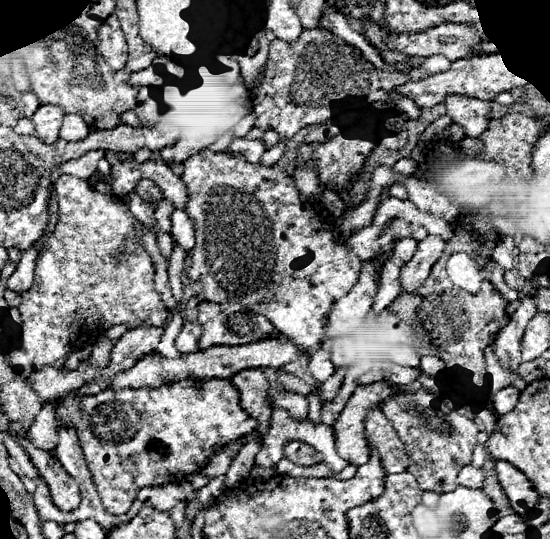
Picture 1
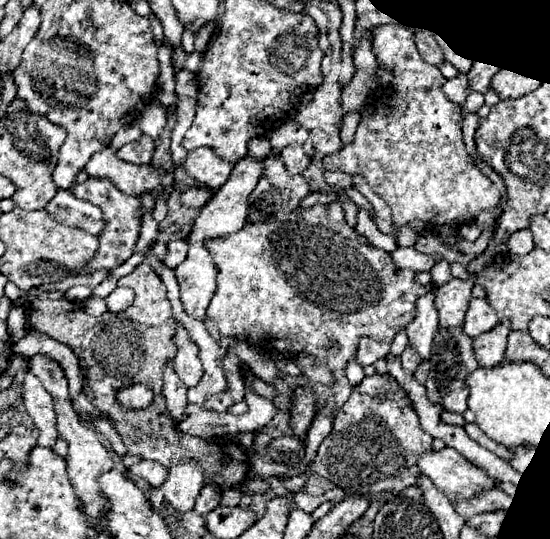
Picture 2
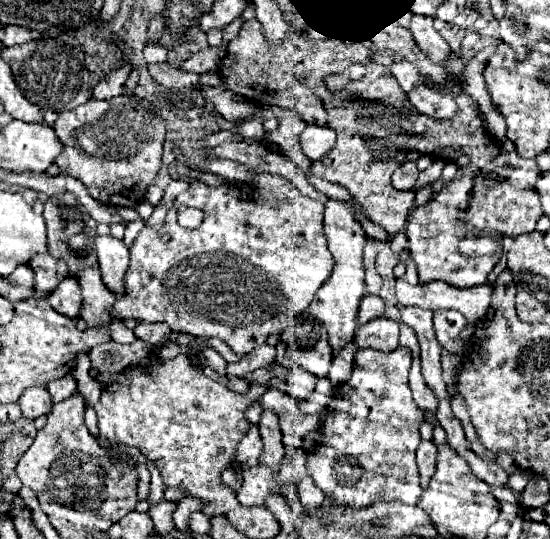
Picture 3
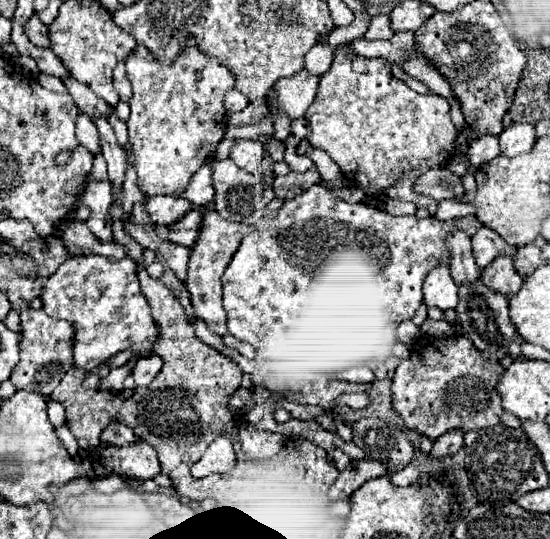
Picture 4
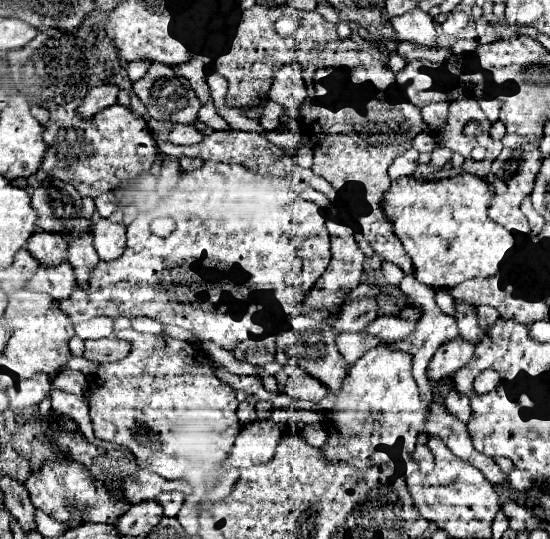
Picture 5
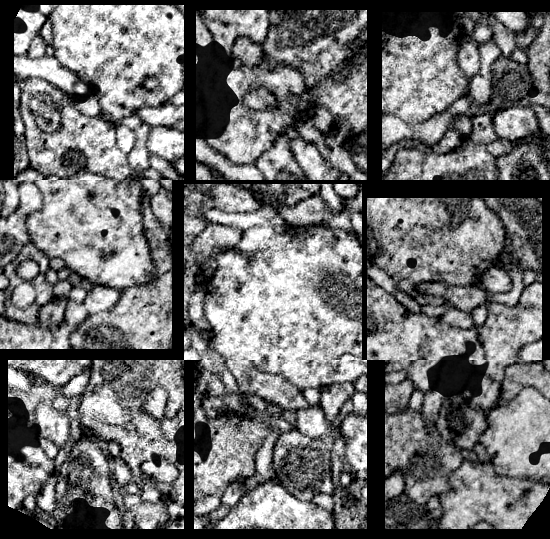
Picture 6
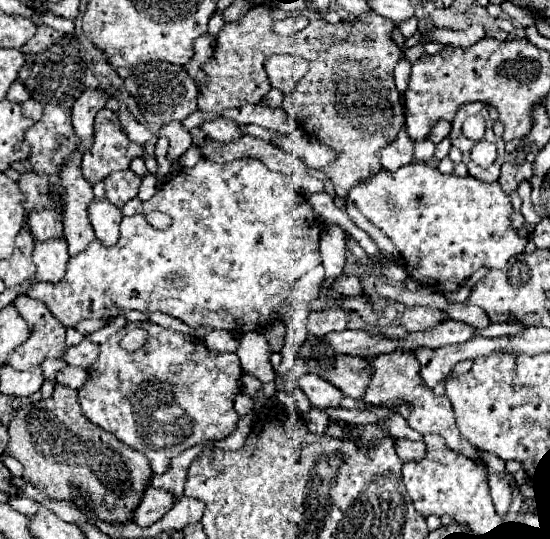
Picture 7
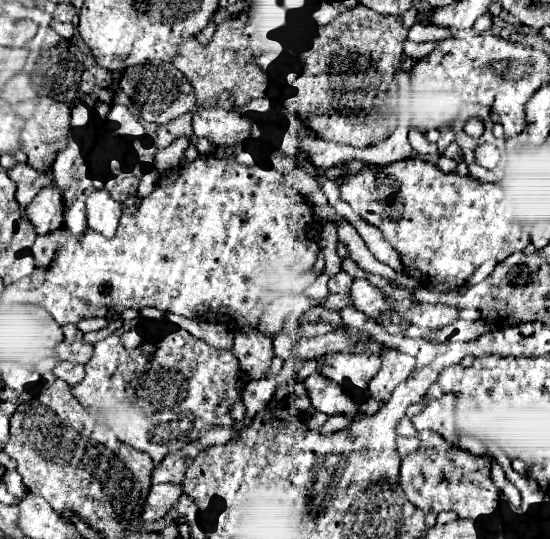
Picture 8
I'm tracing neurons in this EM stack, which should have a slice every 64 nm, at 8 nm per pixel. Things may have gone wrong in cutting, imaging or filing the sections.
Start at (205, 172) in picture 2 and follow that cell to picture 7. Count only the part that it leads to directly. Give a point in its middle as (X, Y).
(416, 319)

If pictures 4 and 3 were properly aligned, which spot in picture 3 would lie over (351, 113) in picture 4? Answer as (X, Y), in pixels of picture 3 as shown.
(196, 425)

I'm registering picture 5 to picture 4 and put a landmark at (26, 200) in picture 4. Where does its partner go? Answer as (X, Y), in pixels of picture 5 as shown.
(523, 343)

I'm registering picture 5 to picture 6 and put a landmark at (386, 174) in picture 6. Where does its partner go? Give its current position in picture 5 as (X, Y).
(238, 409)

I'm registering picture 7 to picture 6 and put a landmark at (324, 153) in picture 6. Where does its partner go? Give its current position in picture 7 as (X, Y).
(300, 399)

